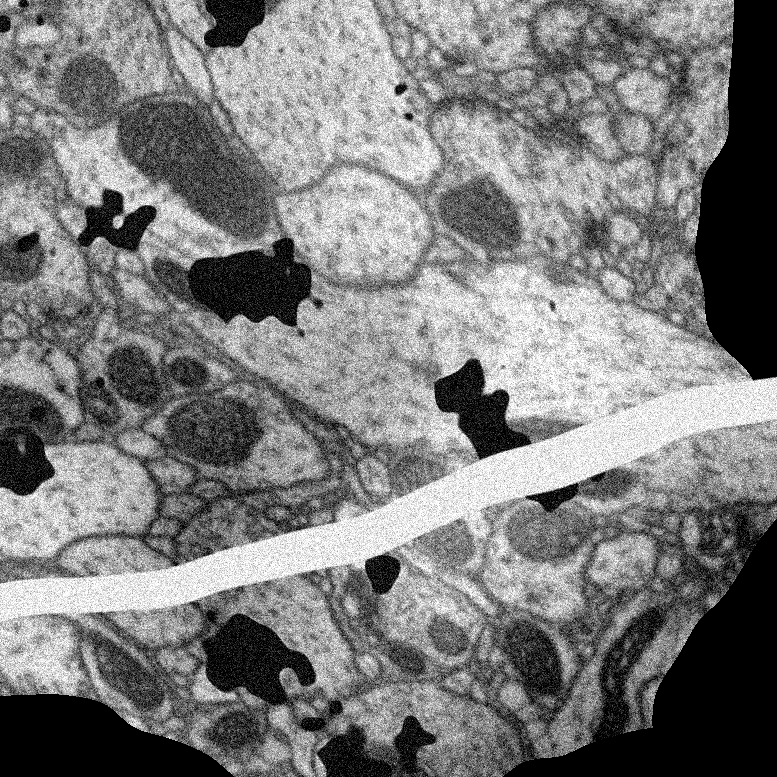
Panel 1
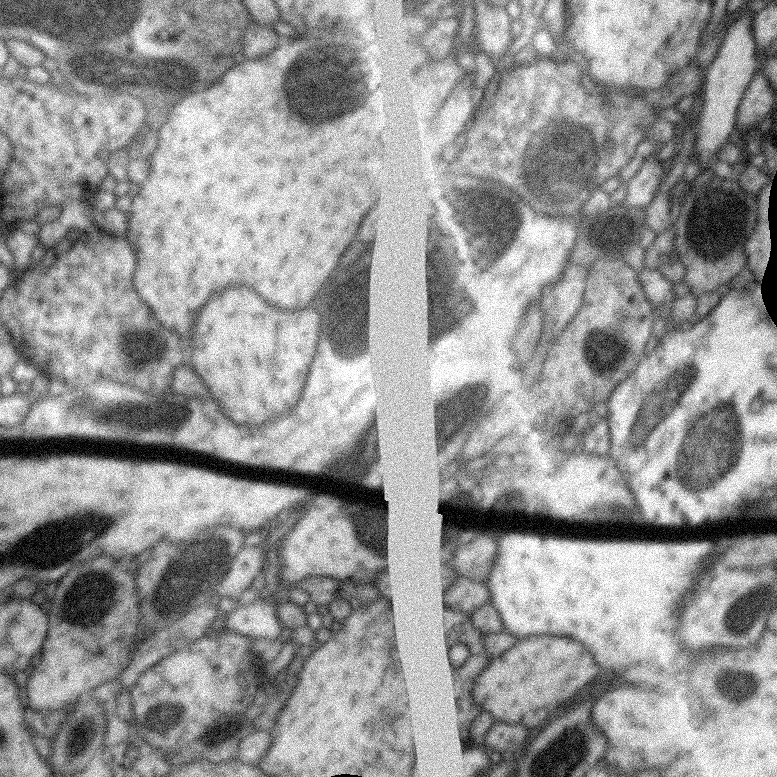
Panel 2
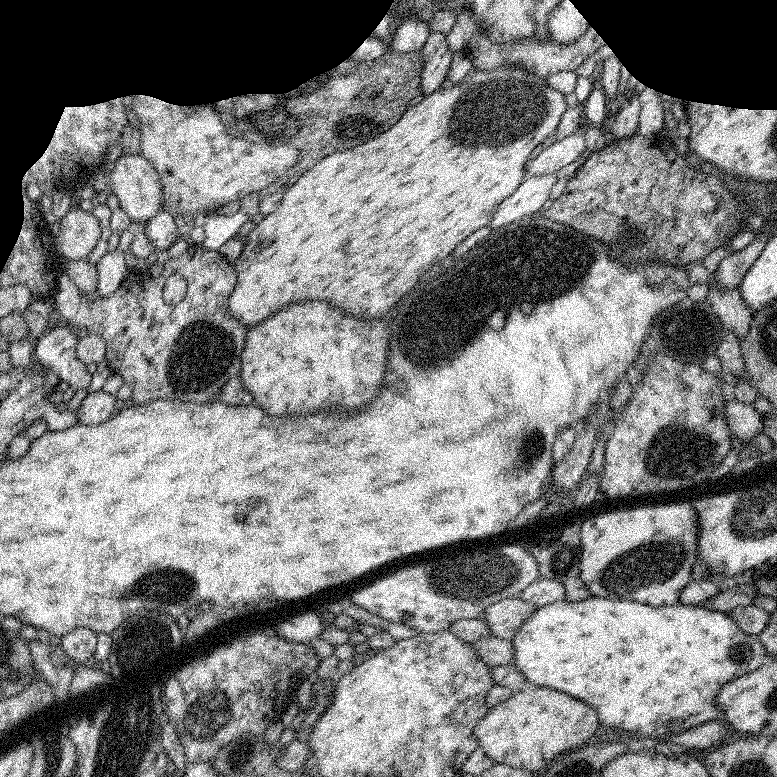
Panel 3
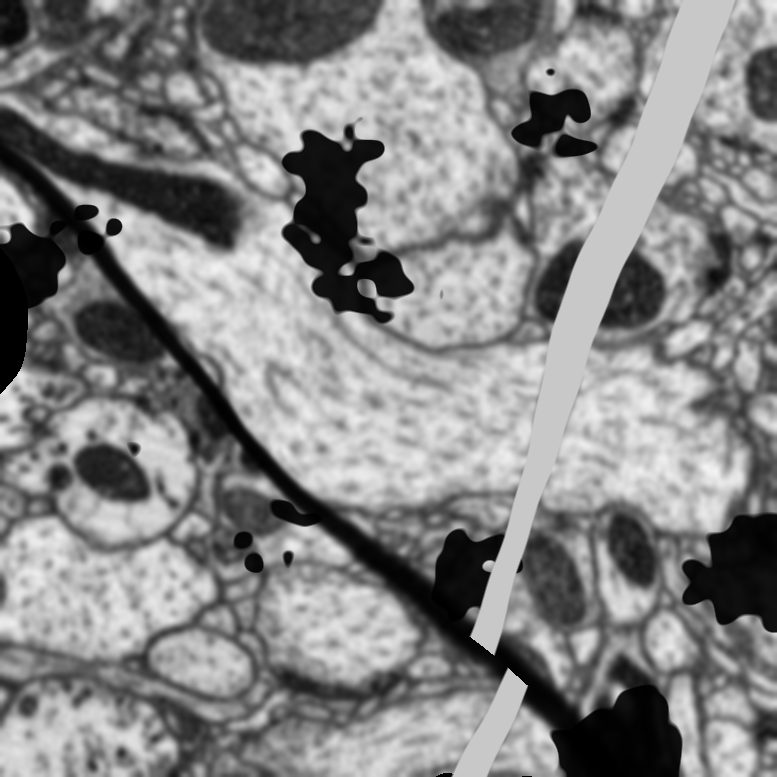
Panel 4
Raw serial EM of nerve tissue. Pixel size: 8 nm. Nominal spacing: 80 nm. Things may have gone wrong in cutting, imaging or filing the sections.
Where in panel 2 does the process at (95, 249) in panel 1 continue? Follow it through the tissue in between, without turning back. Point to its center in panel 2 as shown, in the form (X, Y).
(527, 340)

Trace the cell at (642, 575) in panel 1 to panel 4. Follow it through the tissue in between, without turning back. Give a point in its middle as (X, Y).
(666, 642)

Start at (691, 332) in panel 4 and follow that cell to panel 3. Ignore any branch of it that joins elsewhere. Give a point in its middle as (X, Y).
(97, 407)

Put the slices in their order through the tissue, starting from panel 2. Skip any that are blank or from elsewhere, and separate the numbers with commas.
2, 1, 3, 4

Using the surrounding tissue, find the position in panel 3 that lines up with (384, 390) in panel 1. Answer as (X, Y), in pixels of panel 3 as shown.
(289, 535)

